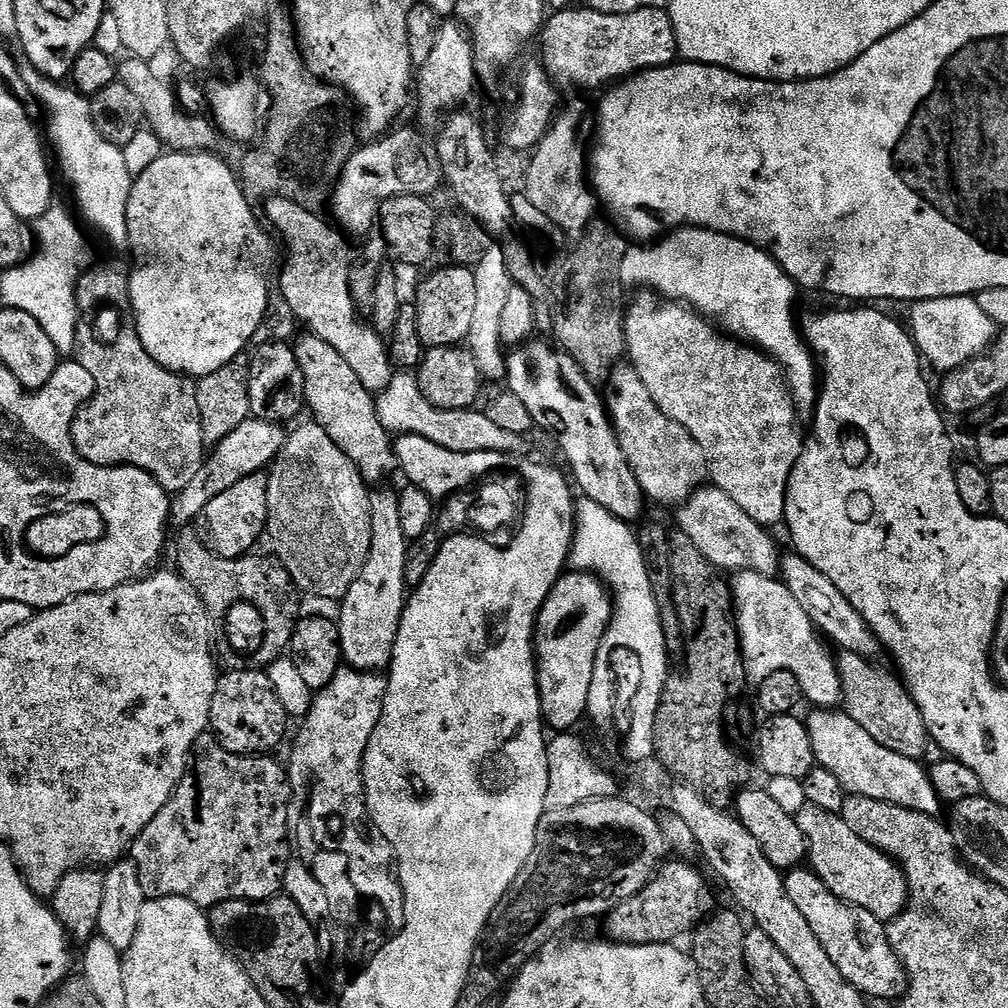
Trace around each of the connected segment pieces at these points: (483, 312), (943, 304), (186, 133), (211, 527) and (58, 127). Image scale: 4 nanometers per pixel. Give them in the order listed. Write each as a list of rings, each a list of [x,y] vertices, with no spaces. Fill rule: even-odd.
[[[499,246],[484,249],[482,258],[474,265],[475,305],[466,347],[472,354],[481,377],[485,381],[503,381],[506,376],[506,347],[499,338],[501,313],[508,301],[512,279],[506,270],[504,255]]]
[[[975,297],[921,300],[911,308],[913,310],[908,321],[910,334],[923,359],[940,372],[952,371],[973,357],[983,355],[995,339],[995,324],[979,309]]]
[[[125,57],[117,65],[119,83],[129,87],[139,99],[147,127],[158,136],[165,149],[173,152],[212,152],[216,150],[219,133],[215,125],[202,114],[188,113],[180,105],[179,93],[160,76],[149,61]]]
[[[256,473],[240,479],[234,486],[230,486],[230,489],[222,491],[217,498],[208,502],[205,510],[202,510],[198,518],[193,521],[192,528],[199,541],[211,553],[216,553],[219,557],[236,560],[240,556],[247,555],[253,549],[251,547],[259,540],[260,536],[262,538],[265,535],[267,522],[267,477],[263,473]]]
[[[24,62],[20,64],[20,77],[27,91],[32,91],[32,96],[44,107],[46,115],[52,119],[52,140],[56,143],[56,156],[60,159],[60,168],[76,195],[76,204],[84,211],[84,216],[113,244],[122,250],[128,248],[128,219],[126,218],[126,206],[130,198],[133,177],[126,168],[123,158],[123,148],[114,146],[98,134],[98,126],[94,126],[92,117],[92,101],[89,97],[83,96],[75,88],[59,80],[52,80],[44,76],[33,64]]]

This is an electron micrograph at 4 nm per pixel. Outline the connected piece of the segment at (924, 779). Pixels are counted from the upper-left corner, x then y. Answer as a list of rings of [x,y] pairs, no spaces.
[[[812,710],[812,713],[806,716],[806,725],[817,765],[830,770],[830,774],[834,774],[838,782],[842,782],[848,796],[861,796],[874,798],[878,802],[890,802],[894,806],[902,806],[906,810],[914,810],[927,816],[939,817],[941,815],[940,799],[930,782],[925,765],[920,760],[902,758],[902,754],[894,754],[894,750],[886,750],[882,742],[870,738],[870,734],[866,734],[866,730],[858,726],[858,722],[854,722],[854,718],[850,718],[843,710]]]

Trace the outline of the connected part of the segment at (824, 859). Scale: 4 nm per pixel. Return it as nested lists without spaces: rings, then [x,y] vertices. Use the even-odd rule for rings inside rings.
[[[807,803],[794,817],[804,835],[807,859],[812,859],[811,871],[839,900],[862,910],[870,910],[874,918],[885,922],[904,911],[908,903],[908,884],[904,881],[899,864],[892,857],[858,838],[843,816],[835,812],[827,812]]]

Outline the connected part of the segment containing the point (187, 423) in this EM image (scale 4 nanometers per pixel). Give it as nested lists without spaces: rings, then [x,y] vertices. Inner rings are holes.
[[[85,271],[76,283],[80,317],[74,352],[78,363],[90,370],[96,392],[74,418],[72,441],[86,462],[100,468],[137,468],[150,474],[165,492],[178,493],[190,486],[194,474],[206,462],[195,383],[179,372],[166,370],[146,354],[146,346],[138,338],[136,320],[130,314],[123,317],[116,342],[100,343],[92,329],[92,315],[105,306],[114,307],[121,314],[129,311],[128,276],[92,271]]]

